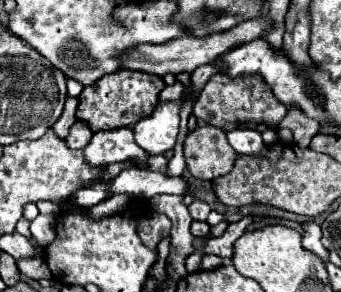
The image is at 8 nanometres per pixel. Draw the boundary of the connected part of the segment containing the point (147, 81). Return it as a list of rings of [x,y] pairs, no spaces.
[[[119,70],[115,74],[107,74],[95,84],[83,88],[79,94],[79,106],[77,106],[77,120],[85,122],[91,132],[99,130],[115,130],[123,126],[133,126],[141,118],[147,118],[157,102],[159,92],[163,90],[165,82],[159,76],[151,76],[147,72],[135,72],[135,70]]]

